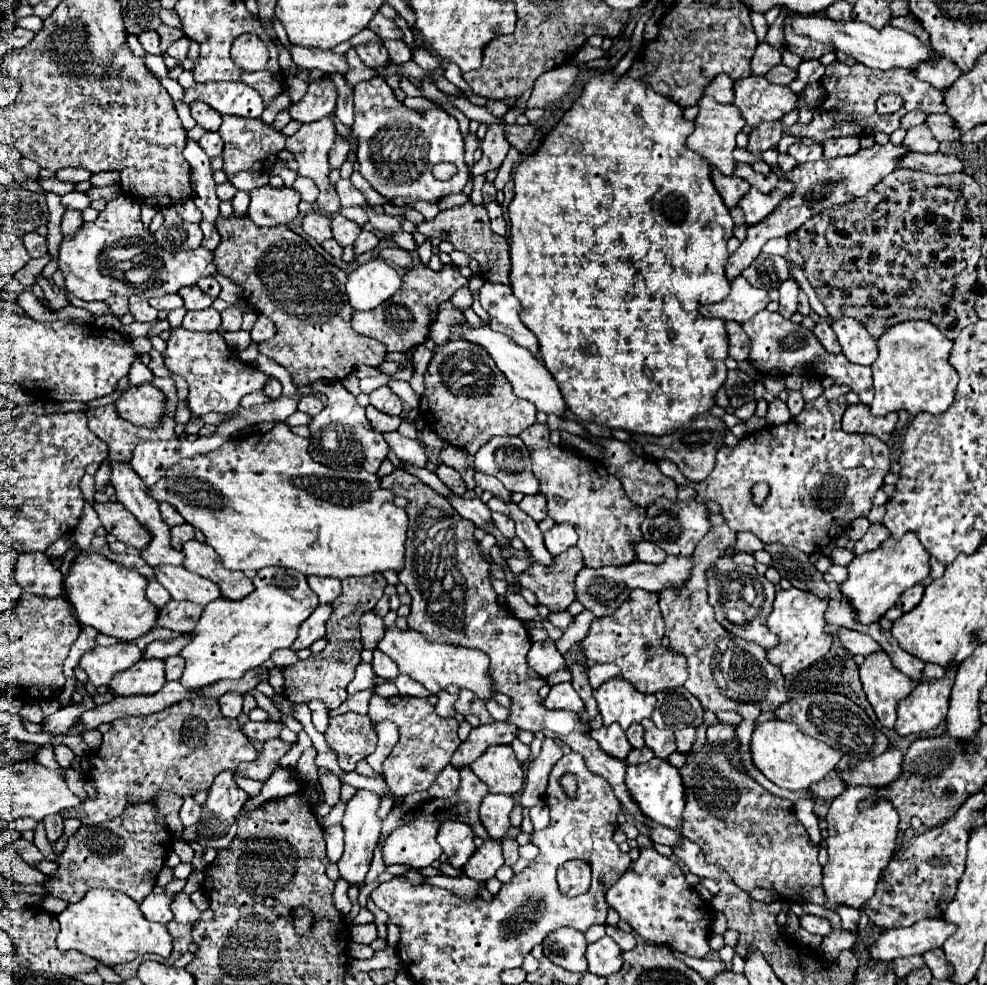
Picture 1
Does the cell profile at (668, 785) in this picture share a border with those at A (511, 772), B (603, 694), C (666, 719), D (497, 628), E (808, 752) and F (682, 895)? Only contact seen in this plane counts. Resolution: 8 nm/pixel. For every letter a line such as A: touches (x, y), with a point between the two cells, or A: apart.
A: apart
B: apart
C: apart
D: touches (633, 796)
E: apart
F: apart

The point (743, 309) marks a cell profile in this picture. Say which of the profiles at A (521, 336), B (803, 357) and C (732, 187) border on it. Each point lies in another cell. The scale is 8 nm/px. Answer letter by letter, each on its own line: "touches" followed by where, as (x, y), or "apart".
A: apart
B: touches (753, 316)
C: apart

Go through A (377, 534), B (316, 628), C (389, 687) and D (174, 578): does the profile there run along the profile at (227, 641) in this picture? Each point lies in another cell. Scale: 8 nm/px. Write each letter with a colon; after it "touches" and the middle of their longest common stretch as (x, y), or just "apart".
A: touches (284, 567)
B: touches (302, 623)
C: apart
D: touches (212, 600)

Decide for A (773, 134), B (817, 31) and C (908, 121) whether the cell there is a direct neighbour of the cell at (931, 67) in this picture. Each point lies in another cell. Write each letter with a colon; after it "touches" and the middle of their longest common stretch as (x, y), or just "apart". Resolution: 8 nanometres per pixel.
A: touches (926, 81)
B: touches (924, 60)
C: apart

